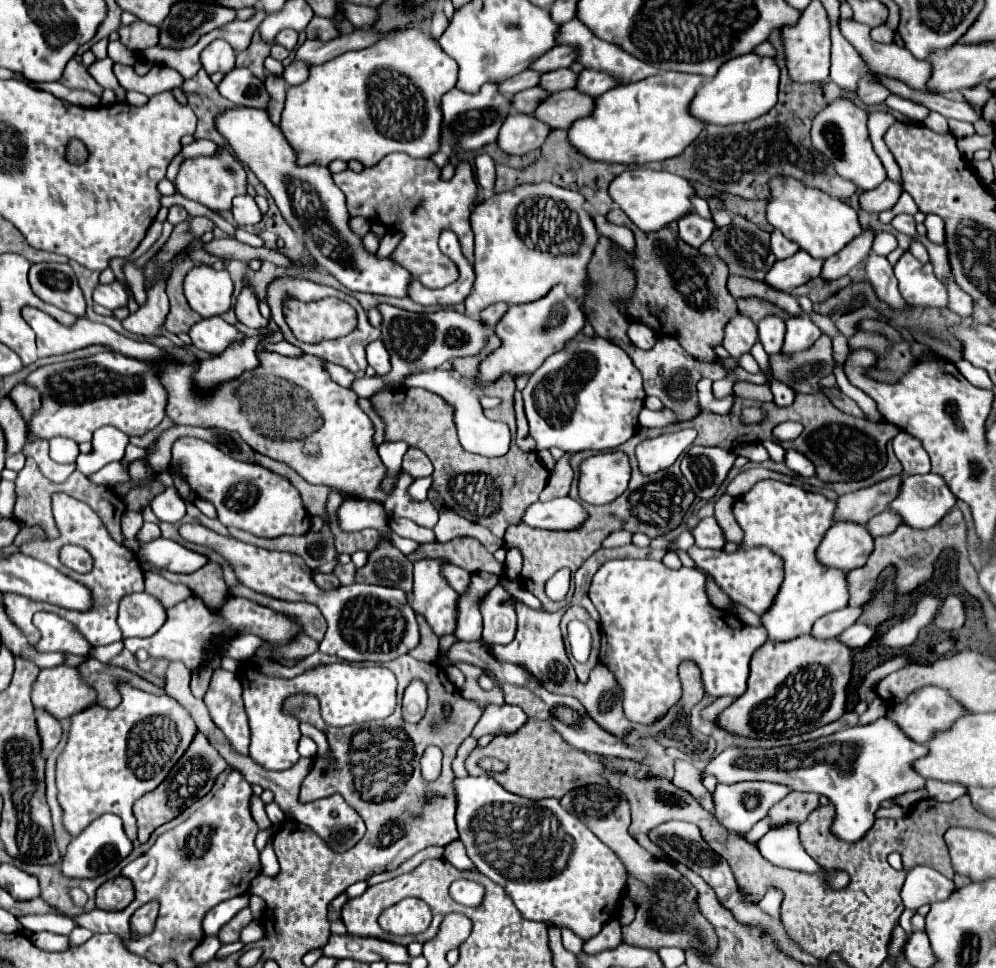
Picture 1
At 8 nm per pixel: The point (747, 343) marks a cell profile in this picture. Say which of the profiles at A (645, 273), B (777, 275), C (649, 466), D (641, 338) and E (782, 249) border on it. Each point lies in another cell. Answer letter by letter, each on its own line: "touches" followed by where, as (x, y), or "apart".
A: touches (725, 327)
B: apart
C: apart
D: apart
E: apart

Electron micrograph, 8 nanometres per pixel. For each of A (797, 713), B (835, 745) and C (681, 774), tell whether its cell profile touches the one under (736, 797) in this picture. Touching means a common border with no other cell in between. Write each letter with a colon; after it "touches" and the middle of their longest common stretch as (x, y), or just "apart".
A: apart
B: touches (756, 780)
C: touches (712, 802)

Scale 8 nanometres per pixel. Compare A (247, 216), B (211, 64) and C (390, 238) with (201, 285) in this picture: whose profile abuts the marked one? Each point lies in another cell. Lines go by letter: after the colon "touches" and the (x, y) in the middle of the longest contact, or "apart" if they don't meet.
A: apart
B: apart
C: apart

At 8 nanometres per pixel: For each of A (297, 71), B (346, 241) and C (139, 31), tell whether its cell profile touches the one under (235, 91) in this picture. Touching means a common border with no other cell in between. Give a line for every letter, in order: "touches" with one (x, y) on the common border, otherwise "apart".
A: apart
B: touches (251, 107)
C: apart

